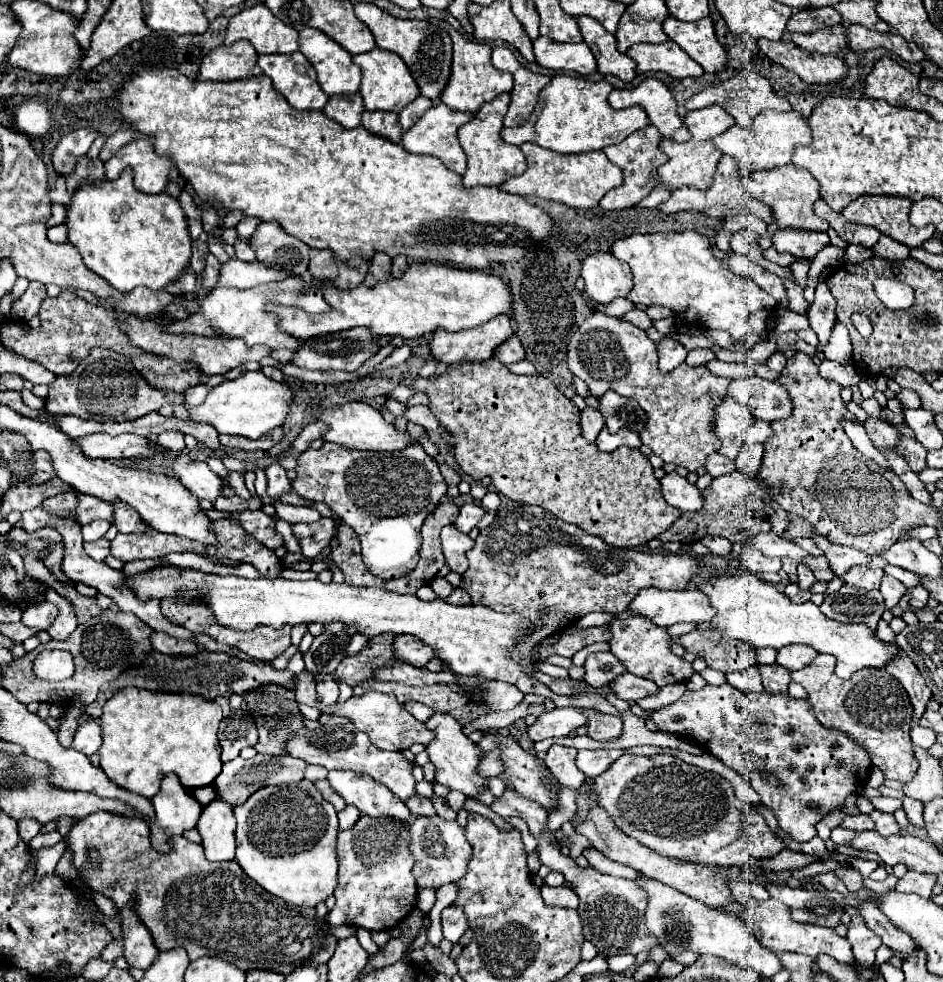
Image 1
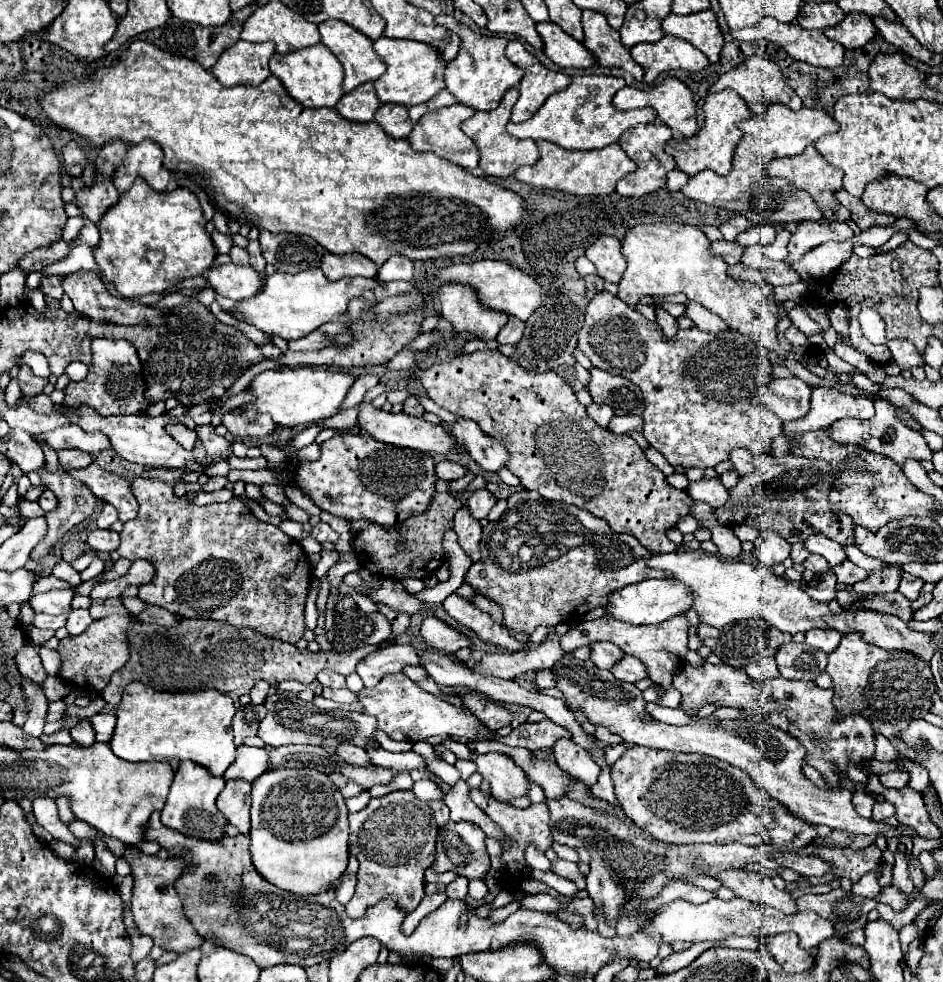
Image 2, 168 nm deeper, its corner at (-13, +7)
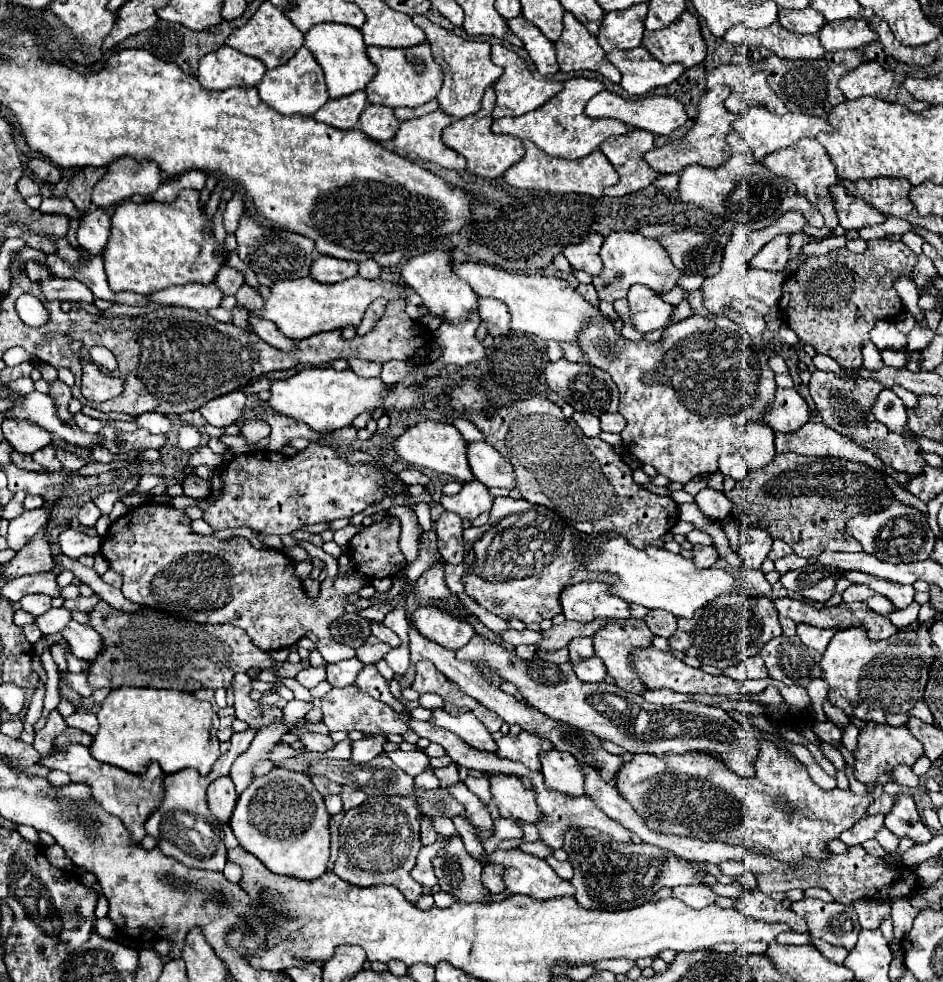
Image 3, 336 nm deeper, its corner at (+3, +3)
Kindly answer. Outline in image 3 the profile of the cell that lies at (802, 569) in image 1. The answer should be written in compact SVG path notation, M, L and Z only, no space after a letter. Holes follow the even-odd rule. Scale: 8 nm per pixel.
M790 554L790 556L784 556L784 558L776 560L774 564L776 564L776 570L778 570L780 574L786 574L786 572L790 572L790 570L796 570L796 568L806 566L808 560L806 560L806 558L800 558L800 556L796 556L796 554Z

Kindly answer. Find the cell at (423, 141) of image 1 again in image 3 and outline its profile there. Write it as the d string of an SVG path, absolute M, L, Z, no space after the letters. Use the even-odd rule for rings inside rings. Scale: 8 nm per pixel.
M436 110L428 116L412 118L400 124L400 130L394 136L394 144L408 152L410 156L418 156L422 160L440 164L450 170L464 170L466 160L458 152L444 146L440 140L442 130L452 122L448 114Z

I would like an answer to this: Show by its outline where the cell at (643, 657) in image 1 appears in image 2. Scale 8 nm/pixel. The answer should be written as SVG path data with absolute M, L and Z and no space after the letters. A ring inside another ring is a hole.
M602 616L598 620L592 622L580 622L574 630L568 630L560 644L566 652L572 652L578 646L584 644L592 644L592 642L612 642L618 648L624 650L624 654L630 654L638 660L642 660L648 668L648 676L650 680L654 680L656 684L664 686L666 692L657 703L671 708L677 708L681 702L681 694L672 686L672 676L678 670L678 664L686 664L686 652L688 652L688 628L690 622L686 616L676 616L672 620L654 624L654 626L632 626L632 624L624 624L622 620L616 620L614 616Z

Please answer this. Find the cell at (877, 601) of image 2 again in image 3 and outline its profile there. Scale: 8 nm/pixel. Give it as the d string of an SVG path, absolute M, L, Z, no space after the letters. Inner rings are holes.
M912 602L908 608L904 608L904 610L896 610L896 612L892 612L892 614L888 614L888 618L890 618L890 622L894 624L894 626L908 626L914 618L918 618L918 610L920 610L920 604L916 604L916 602Z

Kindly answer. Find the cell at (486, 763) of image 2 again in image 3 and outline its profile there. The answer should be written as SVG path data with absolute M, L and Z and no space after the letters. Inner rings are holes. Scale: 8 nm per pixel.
M488 774L488 780L492 786L492 796L500 810L500 816L514 818L518 822L528 822L528 824L540 822L542 812L536 804L534 790L524 788L524 784L516 776Z

